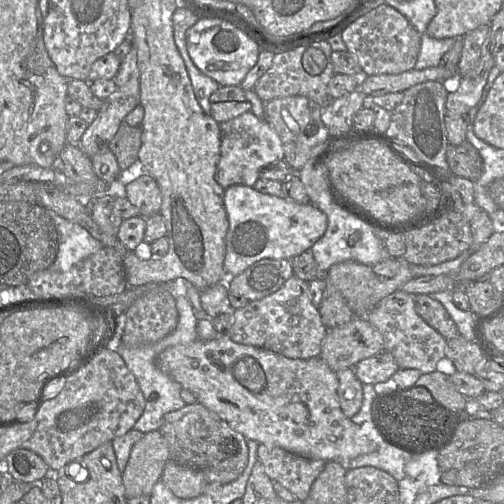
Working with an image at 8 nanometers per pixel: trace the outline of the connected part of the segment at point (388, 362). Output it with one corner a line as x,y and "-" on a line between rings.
383,350
359,361
354,371
362,384
391,384
392,376
400,369
394,357

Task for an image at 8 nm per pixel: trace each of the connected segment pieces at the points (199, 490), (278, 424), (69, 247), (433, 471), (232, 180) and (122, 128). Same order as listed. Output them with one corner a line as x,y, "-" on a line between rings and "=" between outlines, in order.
168,460
163,468
160,480
181,499
193,499
202,494
208,485
202,474
190,467
=
229,335
218,339
195,340
189,344
168,347
157,357
157,366
173,380
192,392
198,403
215,412
230,428
247,440
279,447
298,456
347,464
351,460
376,451
379,444
368,438
360,426
346,417
337,394
336,372
320,357
292,359
270,350
236,343
=
50,212
50,215
59,234
59,249
49,269
67,272
78,262
103,248
101,242
79,224
55,212
=
438,445
435,451
421,454
415,451
405,464
405,474
407,477
423,482
426,486
440,484
441,471
438,465
438,454
443,445
=
251,111
220,124
220,158
214,178
224,189
232,185
254,187
261,169
268,164
284,160
282,141
275,129
=
123,121
109,143
109,149
115,155
121,170
126,170
138,163
138,153
141,144
141,128
130,126

